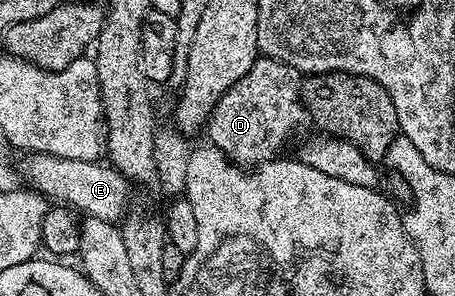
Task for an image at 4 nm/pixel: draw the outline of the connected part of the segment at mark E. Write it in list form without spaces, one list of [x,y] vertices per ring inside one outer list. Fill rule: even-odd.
[[[35,152],[27,153],[25,158],[25,181],[27,178],[30,181],[27,183],[47,199],[65,204],[81,212],[86,218],[99,218],[105,222],[117,223],[127,213],[126,205],[130,202],[132,186],[115,166],[103,164],[101,161],[68,160]]]

